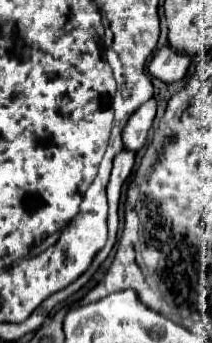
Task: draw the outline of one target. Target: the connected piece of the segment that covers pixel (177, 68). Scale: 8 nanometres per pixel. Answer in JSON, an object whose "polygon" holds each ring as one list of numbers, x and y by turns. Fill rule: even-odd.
{"polygon":[[165,44,161,50,155,52,155,56,149,64,149,72,163,82,177,82,187,74,189,64,191,64,189,54,179,52,173,46]]}

